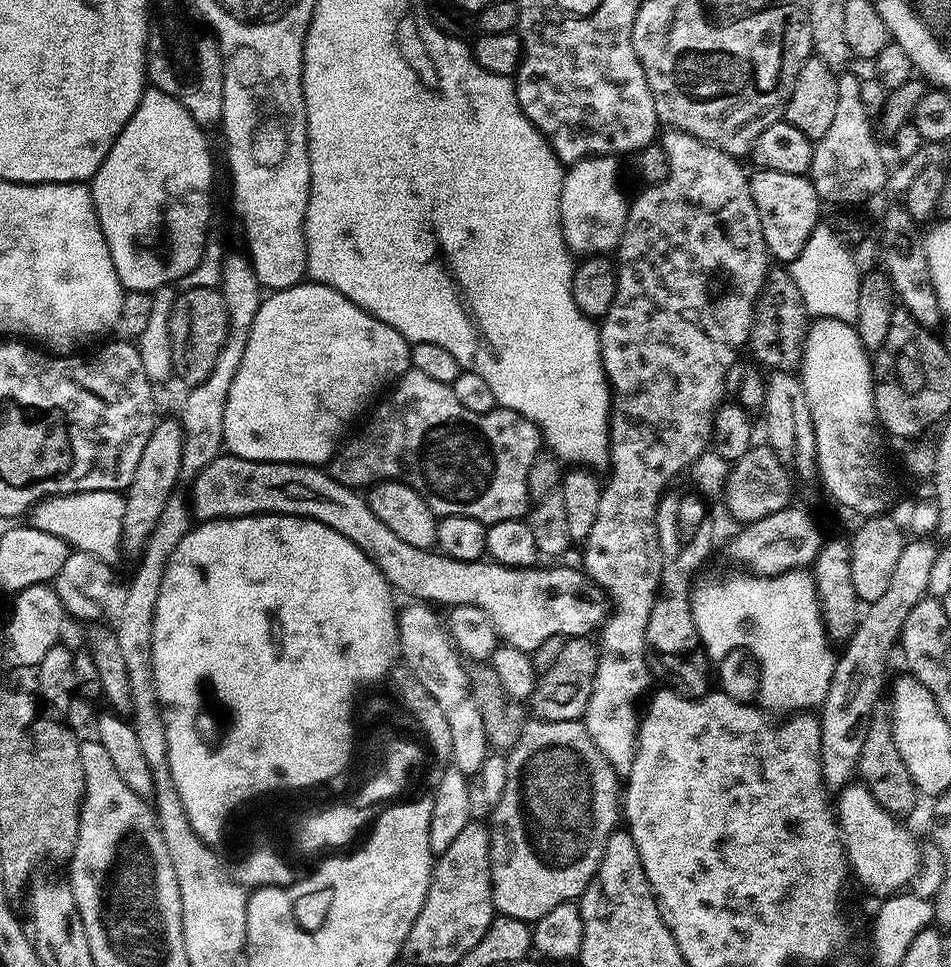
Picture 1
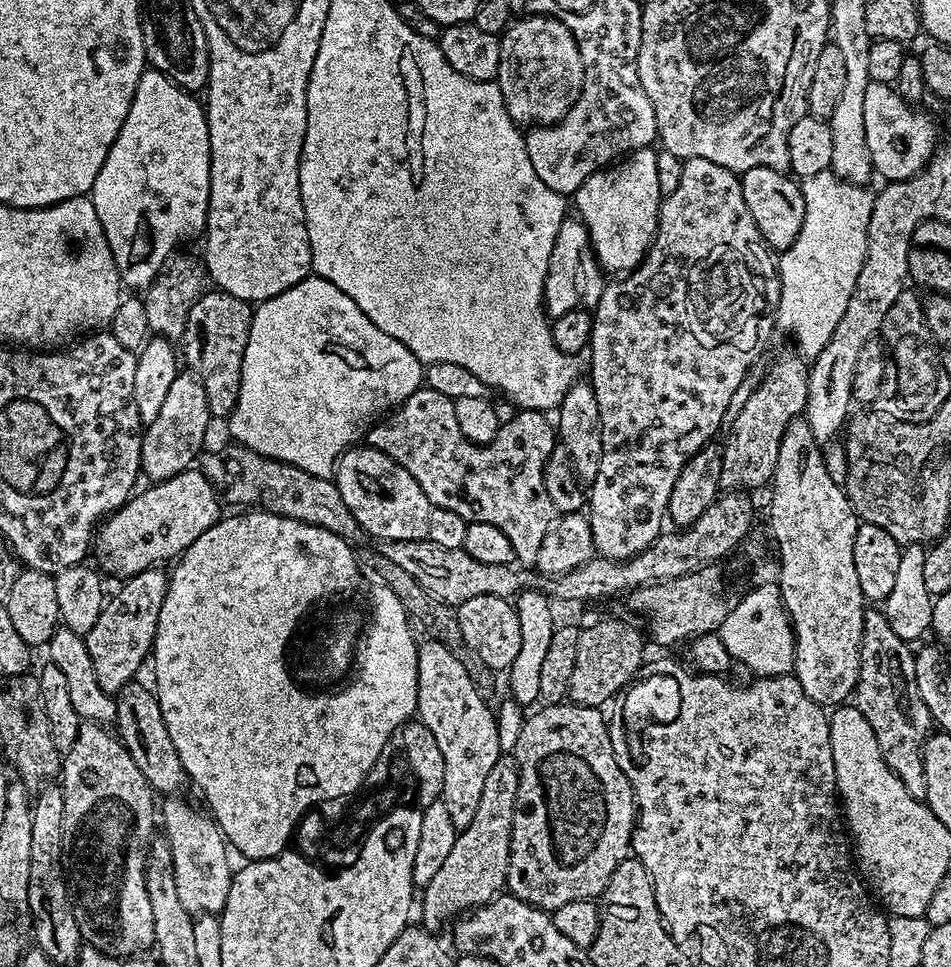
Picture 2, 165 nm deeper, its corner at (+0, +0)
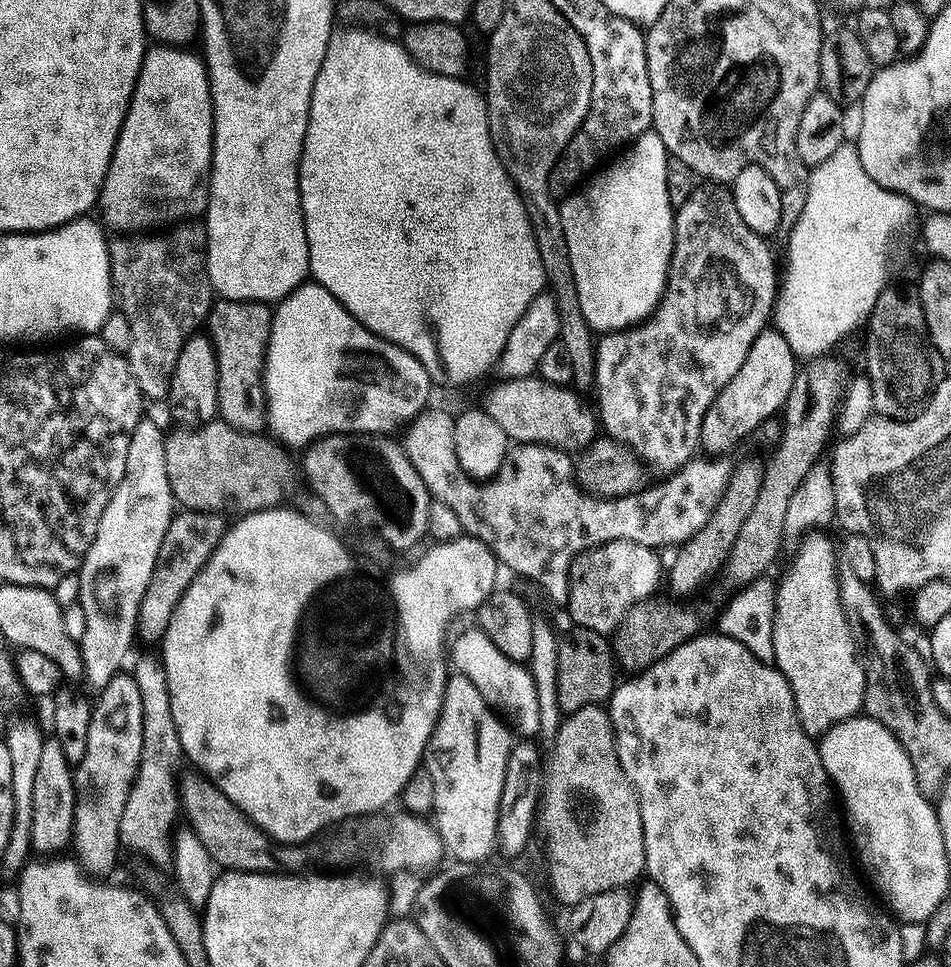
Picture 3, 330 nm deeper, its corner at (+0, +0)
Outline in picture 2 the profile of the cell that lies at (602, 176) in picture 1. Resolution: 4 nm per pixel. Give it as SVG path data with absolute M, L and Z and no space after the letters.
M565 218L562 226L558 226L558 238L554 238L554 250L550 250L550 266L544 283L544 311L555 318L562 314L570 314L570 310L583 308L595 309L602 298L602 290L606 283L606 273L596 261L588 231L578 218Z

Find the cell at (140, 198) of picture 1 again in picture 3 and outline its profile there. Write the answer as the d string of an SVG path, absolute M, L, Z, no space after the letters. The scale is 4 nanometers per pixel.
M161 43L152 47L145 51L132 101L100 188L98 212L104 215L103 223L117 228L120 234L160 230L203 217L208 211L208 179L212 177L208 68L187 47Z

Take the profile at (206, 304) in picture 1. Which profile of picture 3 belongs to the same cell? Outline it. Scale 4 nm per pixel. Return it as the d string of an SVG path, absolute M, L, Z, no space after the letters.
M217 299L208 311L206 335L214 346L218 366L219 419L240 432L265 431L268 403L264 397L264 355L272 329L273 309L258 300Z

